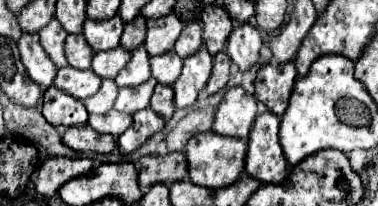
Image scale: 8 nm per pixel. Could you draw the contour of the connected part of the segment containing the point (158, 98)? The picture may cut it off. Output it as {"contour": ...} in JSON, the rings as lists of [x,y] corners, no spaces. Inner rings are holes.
{"contour":[[[156,84],[156,90],[154,90],[154,94],[152,94],[150,108],[152,108],[156,114],[160,114],[164,120],[168,120],[168,118],[174,114],[174,110],[176,110],[172,86],[160,86],[160,84]]]}

